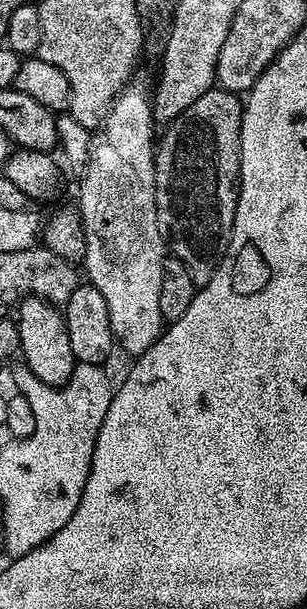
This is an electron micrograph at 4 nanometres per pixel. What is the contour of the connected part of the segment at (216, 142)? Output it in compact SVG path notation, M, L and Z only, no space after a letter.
M214 88L199 98L176 121L164 127L155 150L157 167L157 223L165 235L170 253L179 259L198 286L206 286L228 250L237 214L241 172L241 120L243 104L232 91Z

